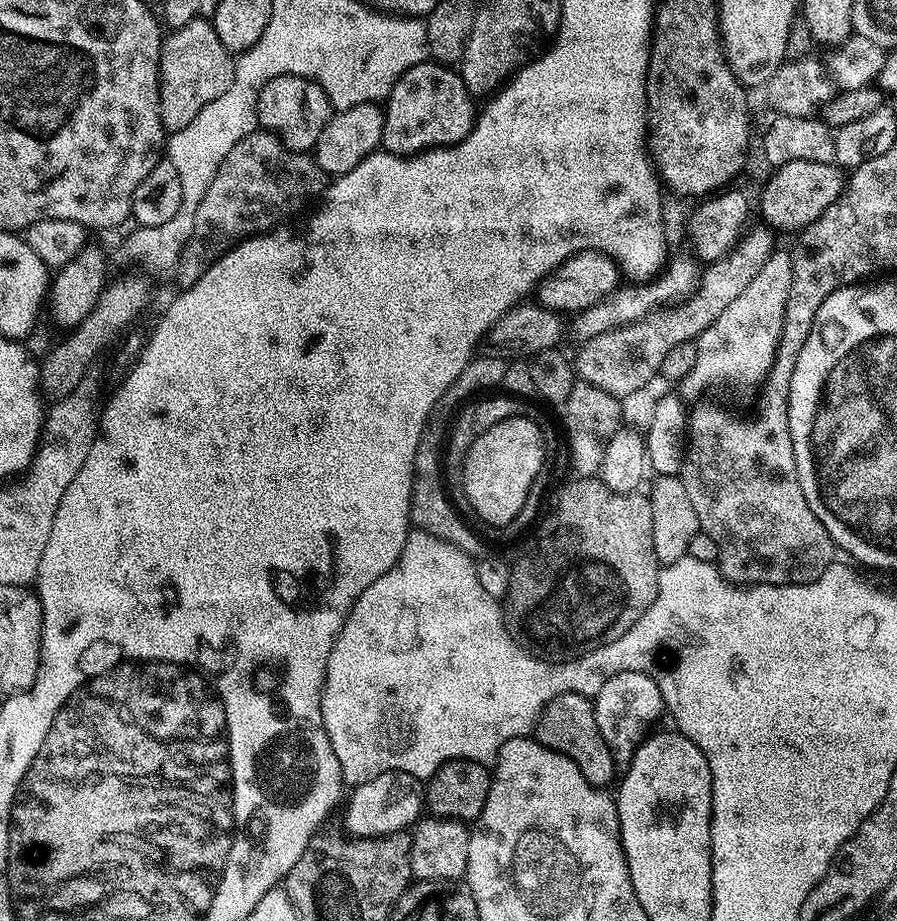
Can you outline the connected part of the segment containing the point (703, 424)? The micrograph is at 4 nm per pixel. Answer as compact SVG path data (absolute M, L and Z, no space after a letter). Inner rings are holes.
M790 356L774 362L759 389L760 401L753 416L735 416L720 404L700 404L688 417L689 446L678 473L689 493L700 529L718 545L717 565L729 583L741 587L754 584L809 584L816 581L834 562L836 548L826 524L810 510L796 473L792 435L788 425L790 378L794 365Z

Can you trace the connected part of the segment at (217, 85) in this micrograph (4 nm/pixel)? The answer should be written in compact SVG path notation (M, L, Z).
M211 19L186 22L186 26L171 29L160 46L160 117L165 133L190 126L211 100L222 98L230 90L235 73L233 57L222 46Z

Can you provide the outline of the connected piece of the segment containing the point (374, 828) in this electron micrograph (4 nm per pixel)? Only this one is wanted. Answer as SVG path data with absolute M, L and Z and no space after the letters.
M383 772L378 774L378 778L370 778L370 782L355 785L351 792L347 797L348 809L344 812L343 831L352 838L389 836L411 829L426 808L425 785L414 774L405 772Z

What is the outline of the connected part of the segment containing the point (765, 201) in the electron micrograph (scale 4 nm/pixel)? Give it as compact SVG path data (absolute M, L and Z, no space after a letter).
M791 160L781 164L759 189L760 216L764 219L761 221L777 233L803 233L804 228L810 223L810 218L815 217L818 210L826 209L844 193L845 183L845 173L835 163Z

